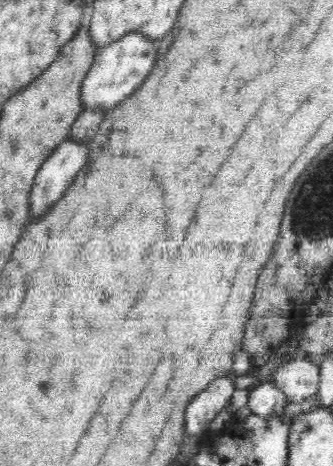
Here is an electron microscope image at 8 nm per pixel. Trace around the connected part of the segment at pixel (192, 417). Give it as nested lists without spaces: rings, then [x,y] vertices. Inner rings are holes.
[[[221,377],[209,383],[209,387],[199,393],[187,407],[185,413],[185,429],[187,436],[199,437],[209,427],[209,423],[223,411],[225,408],[230,408],[231,399],[236,388],[234,381]]]

